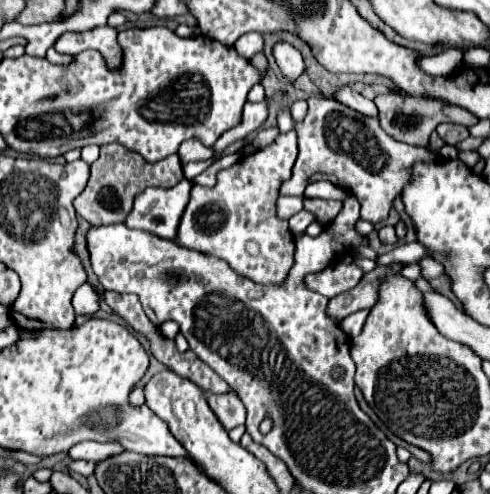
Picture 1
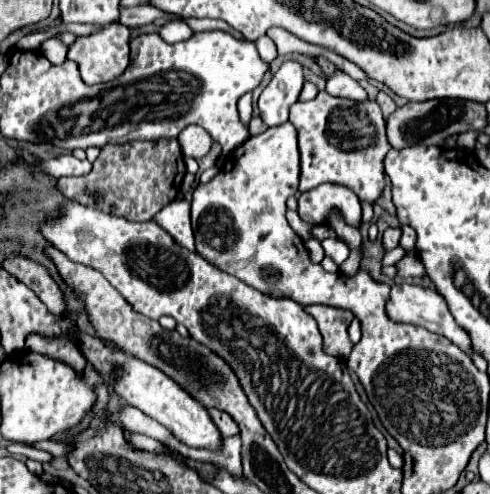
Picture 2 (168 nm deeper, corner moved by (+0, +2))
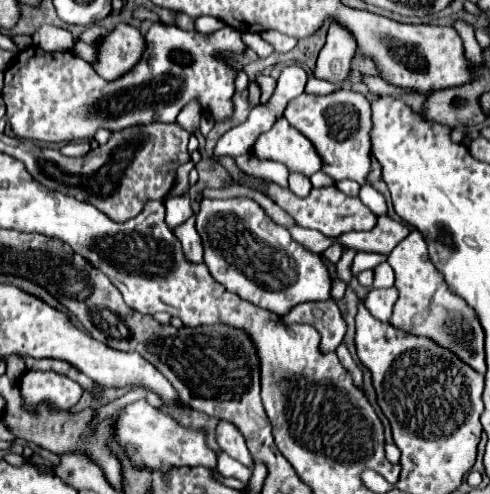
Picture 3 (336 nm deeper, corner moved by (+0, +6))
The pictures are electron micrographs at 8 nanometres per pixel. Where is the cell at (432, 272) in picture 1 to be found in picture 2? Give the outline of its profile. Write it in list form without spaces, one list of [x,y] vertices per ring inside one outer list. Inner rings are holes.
[[[406,254],[398,264],[398,276],[408,278],[408,276],[426,276],[426,268],[422,264],[422,260],[418,260],[416,254]]]

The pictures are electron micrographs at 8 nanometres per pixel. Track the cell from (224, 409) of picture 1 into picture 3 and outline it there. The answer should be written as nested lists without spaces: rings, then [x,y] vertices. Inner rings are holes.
[[[222,420],[222,422],[218,424],[218,428],[216,428],[216,438],[218,438],[220,448],[222,448],[228,456],[232,456],[234,460],[238,460],[238,462],[242,462],[244,466],[252,468],[252,454],[250,454],[248,446],[246,446],[244,436],[238,432],[238,428],[236,428],[234,424],[228,424],[228,422]]]

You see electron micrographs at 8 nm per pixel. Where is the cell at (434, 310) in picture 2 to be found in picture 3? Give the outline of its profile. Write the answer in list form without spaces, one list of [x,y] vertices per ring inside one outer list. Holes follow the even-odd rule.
[[[372,288],[364,298],[364,306],[368,308],[368,312],[382,322],[388,322],[388,316],[392,316],[394,302],[396,302],[396,288],[386,288],[386,290]]]

